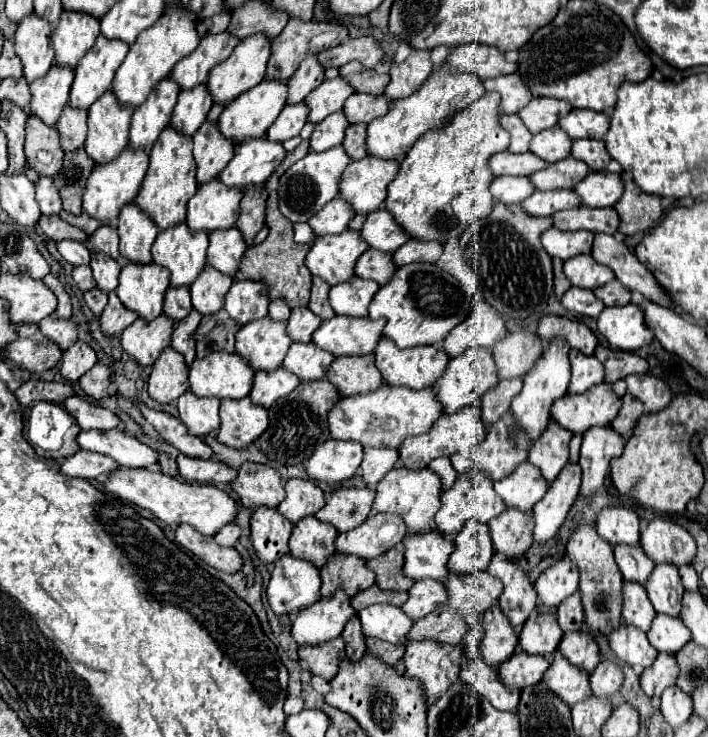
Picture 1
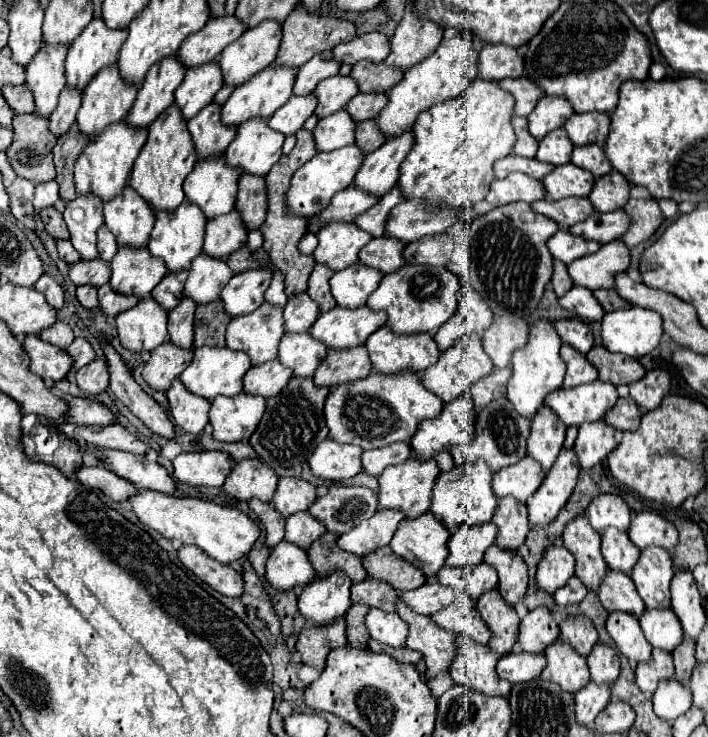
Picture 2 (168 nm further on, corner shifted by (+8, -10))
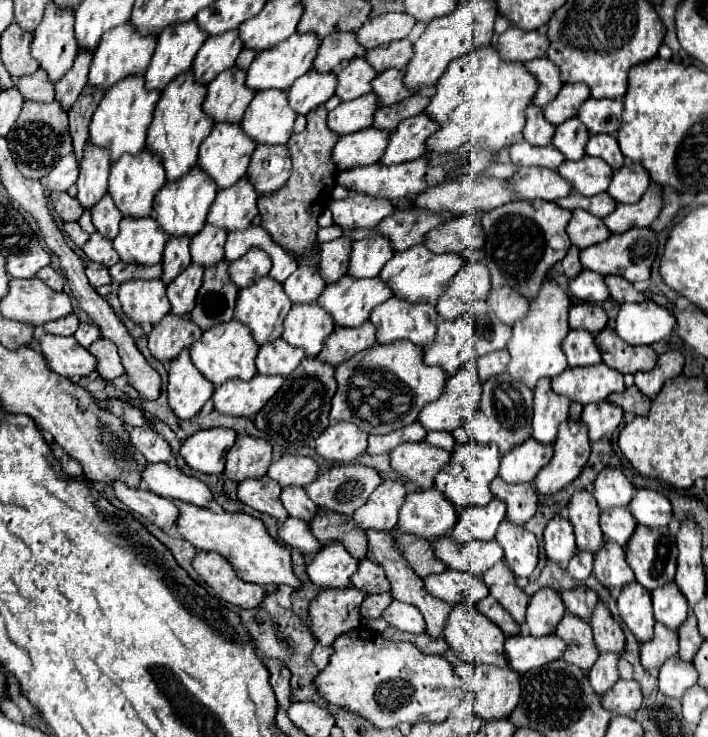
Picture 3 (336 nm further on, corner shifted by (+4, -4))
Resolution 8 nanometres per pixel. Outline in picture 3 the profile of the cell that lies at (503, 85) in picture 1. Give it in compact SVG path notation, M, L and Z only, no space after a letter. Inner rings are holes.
M537 58L533 62L525 62L525 68L535 76L535 80L539 82L539 88L535 92L535 98L531 104L545 108L561 90L561 80L559 80L559 70L557 66L553 66L553 62L549 58Z

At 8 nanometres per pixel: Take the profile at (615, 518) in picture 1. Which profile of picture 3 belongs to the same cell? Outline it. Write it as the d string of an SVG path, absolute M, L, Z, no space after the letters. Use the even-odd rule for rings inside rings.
M611 468L601 470L593 484L593 496L601 510L627 508L633 500L633 494L635 494L635 488L625 478L625 474Z

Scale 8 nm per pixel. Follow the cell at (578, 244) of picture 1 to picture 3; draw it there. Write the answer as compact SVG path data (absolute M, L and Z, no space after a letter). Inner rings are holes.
M573 210L573 218L567 224L567 236L573 246L585 250L599 242L605 242L611 236L611 232L605 228L601 218L585 210Z

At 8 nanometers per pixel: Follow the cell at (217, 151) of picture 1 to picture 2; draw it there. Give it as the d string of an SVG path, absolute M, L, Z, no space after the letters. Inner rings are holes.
M207 104L193 120L187 122L187 128L193 136L199 158L225 152L225 148L235 138L235 128L225 128L221 124L221 104Z

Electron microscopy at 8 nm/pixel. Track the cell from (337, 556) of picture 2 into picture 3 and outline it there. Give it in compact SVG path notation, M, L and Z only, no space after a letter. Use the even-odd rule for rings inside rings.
M319 510L319 518L309 524L313 536L329 546L333 542L341 542L353 558L361 560L367 554L367 536L365 532L353 526L353 518L345 514L333 514L331 510Z

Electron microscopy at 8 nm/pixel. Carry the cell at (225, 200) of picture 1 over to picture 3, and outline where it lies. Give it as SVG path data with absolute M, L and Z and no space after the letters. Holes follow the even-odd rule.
M215 124L199 148L197 166L215 182L217 190L225 190L245 176L253 150L253 142L241 134L239 124Z

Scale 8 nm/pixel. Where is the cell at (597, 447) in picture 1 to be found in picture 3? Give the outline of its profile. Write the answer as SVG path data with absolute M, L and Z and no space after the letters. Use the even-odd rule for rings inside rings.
M605 400L599 404L585 406L581 420L587 426L589 442L593 444L605 436L611 436L619 428L619 424L623 420L623 410Z

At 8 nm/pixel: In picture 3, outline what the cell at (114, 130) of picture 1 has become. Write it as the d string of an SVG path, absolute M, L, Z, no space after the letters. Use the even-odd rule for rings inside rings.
M129 22L125 26L117 26L117 30L109 30L109 34L105 34L105 38L101 38L101 46L93 54L93 64L89 70L87 84L91 88L101 88L103 92L107 92L113 84L117 84L123 78L145 74L145 70L149 68L149 60L153 56L155 44L157 42L145 42L143 38L137 38L137 34L133 34L133 26L129 26Z

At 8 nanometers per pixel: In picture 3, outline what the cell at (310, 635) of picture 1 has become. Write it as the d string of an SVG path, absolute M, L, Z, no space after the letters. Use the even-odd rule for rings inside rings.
M329 544L311 558L307 564L307 574L309 580L321 590L343 590L351 586L351 576L357 570L357 564L359 562L345 548L341 548L341 544Z

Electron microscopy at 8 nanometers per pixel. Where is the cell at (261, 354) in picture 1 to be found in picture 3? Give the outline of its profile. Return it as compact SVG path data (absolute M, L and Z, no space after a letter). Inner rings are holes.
M265 276L239 292L233 318L247 326L253 340L263 346L281 338L283 320L289 310L291 302L283 290L283 284Z

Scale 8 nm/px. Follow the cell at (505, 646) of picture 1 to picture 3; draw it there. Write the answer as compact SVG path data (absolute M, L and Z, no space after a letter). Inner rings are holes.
M501 560L499 566L493 566L493 570L487 570L483 582L489 586L489 594L511 614L519 626L523 626L527 596L513 578L509 566L505 566L505 560Z

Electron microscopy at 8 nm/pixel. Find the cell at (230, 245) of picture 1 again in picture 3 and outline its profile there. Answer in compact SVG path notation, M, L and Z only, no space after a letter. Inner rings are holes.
M243 178L237 186L217 192L217 198L209 210L207 224L223 228L225 232L241 232L251 226L257 216L257 192Z

